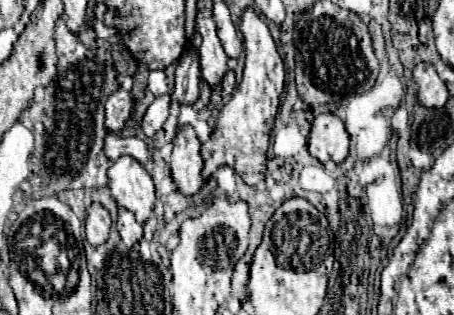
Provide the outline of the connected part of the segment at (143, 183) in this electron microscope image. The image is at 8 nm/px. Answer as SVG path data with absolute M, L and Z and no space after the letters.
M132 156L118 158L108 170L108 186L118 206L136 214L136 220L144 224L154 210L154 182L146 168Z

